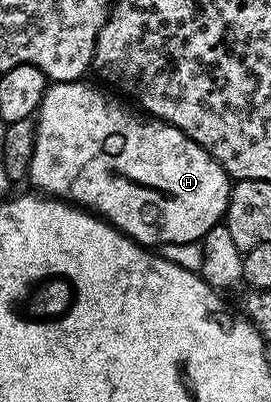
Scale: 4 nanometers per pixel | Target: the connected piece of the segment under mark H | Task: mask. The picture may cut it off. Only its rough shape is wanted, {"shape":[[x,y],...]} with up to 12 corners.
{"shape":[[49,84],[31,188],[145,247],[203,242],[233,182],[181,129]]}

